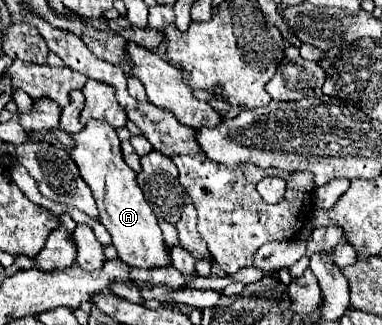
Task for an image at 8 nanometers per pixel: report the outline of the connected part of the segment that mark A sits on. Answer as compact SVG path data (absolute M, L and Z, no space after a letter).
M89 121L83 131L73 135L73 139L77 141L77 145L75 149L71 149L71 157L77 163L81 177L93 191L93 197L99 207L99 221L111 233L113 247L117 249L119 259L131 267L141 269L169 267L171 257L161 227L149 203L145 201L141 187L135 181L133 169L129 169L129 165L123 161L115 129L101 121Z

